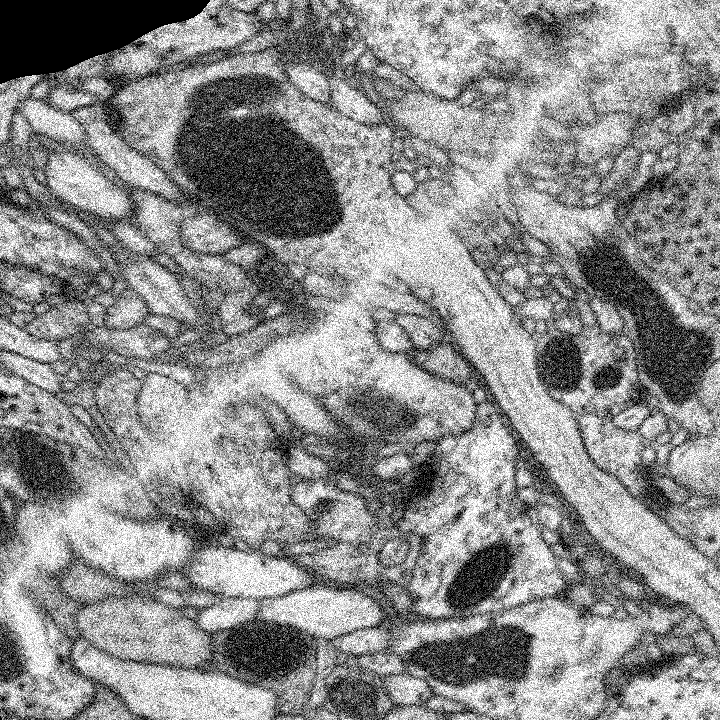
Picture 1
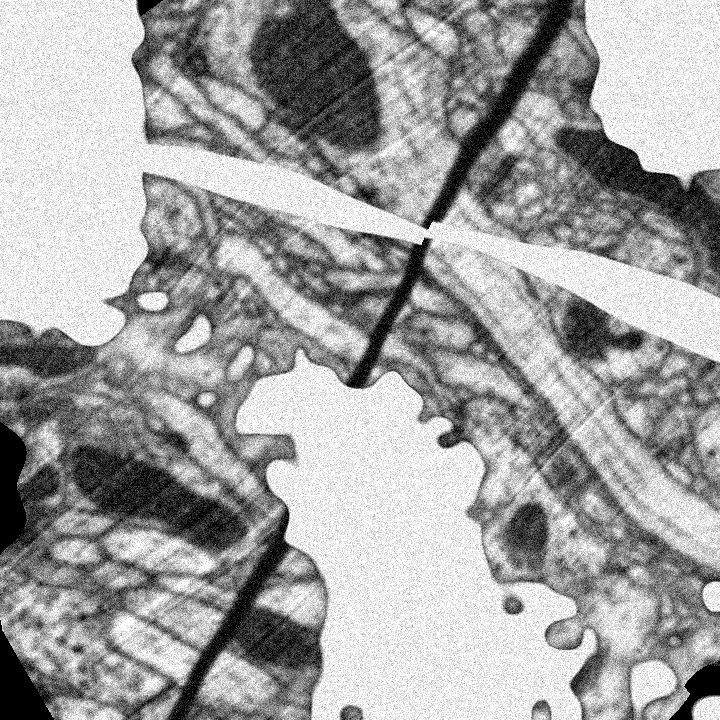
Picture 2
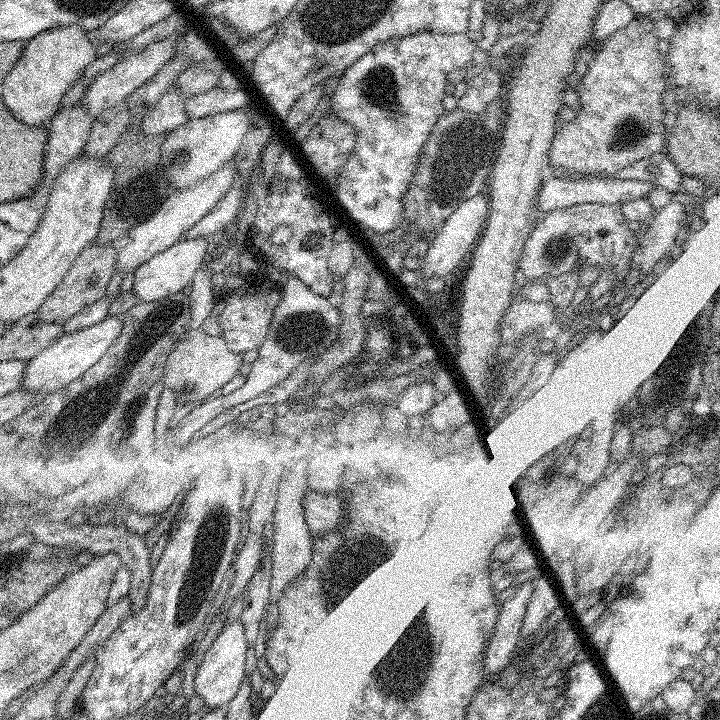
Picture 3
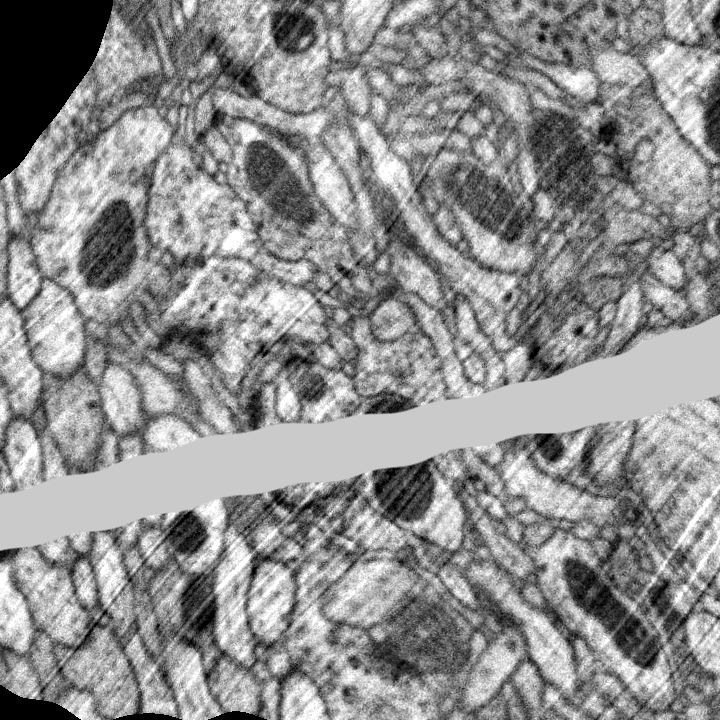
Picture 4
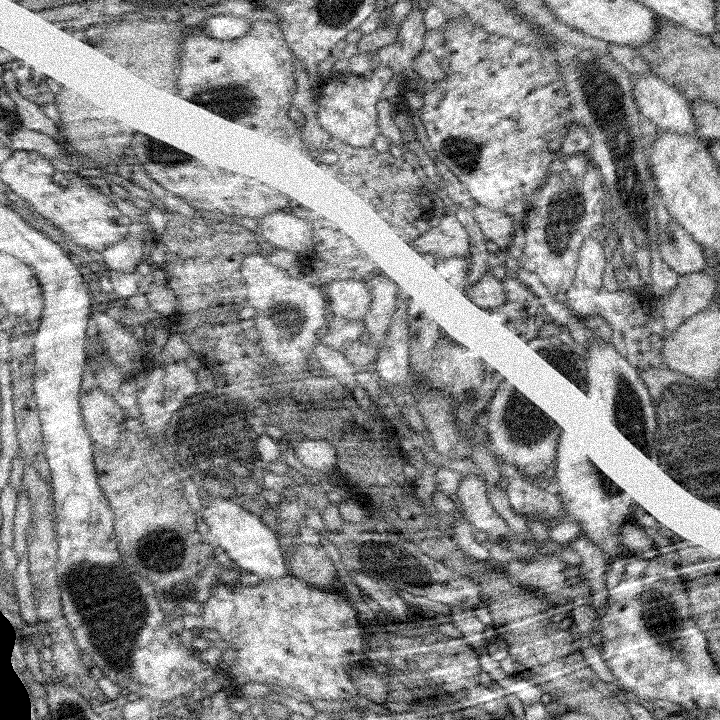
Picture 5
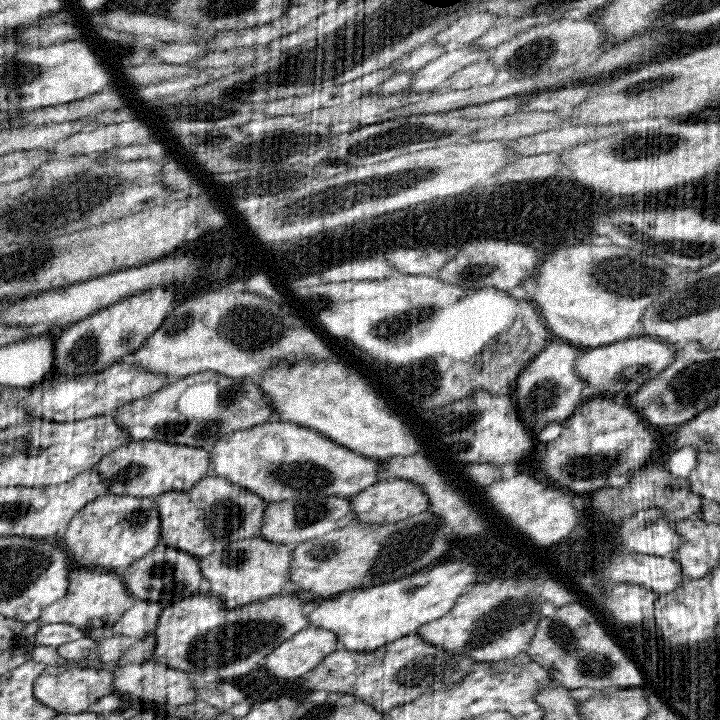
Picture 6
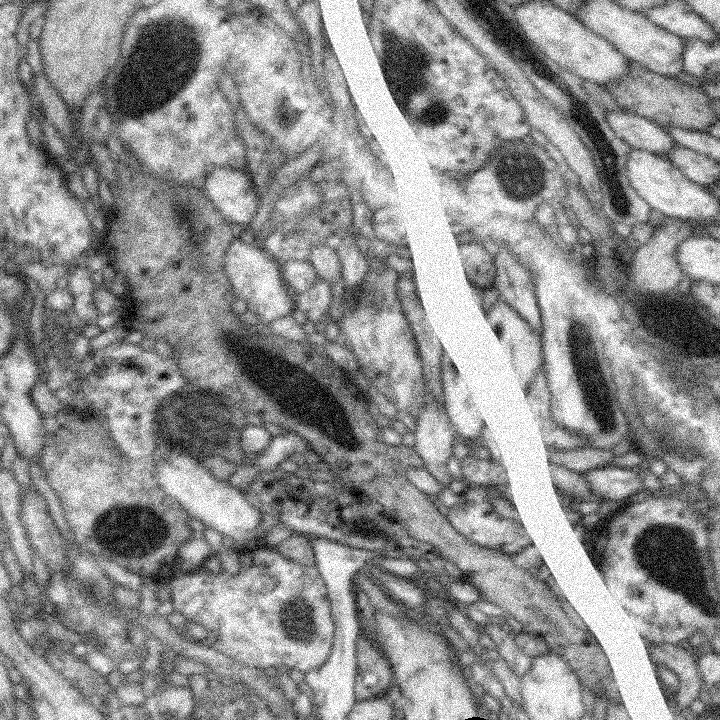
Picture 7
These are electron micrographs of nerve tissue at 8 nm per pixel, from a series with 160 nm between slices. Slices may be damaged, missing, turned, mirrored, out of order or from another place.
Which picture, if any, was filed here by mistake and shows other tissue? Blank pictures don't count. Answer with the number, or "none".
6

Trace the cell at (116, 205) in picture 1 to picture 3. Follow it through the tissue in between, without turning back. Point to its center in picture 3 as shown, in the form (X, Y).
(220, 673)

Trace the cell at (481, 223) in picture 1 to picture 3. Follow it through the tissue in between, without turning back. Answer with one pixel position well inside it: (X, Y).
(539, 505)

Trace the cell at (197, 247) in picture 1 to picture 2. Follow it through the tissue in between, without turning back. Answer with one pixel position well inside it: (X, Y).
(278, 136)

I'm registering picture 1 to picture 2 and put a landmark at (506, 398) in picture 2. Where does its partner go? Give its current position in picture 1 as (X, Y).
(490, 439)

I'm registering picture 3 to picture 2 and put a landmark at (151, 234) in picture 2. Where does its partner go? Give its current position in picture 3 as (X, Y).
(181, 555)

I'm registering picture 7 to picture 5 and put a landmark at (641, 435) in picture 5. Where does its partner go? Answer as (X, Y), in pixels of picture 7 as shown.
(607, 407)

